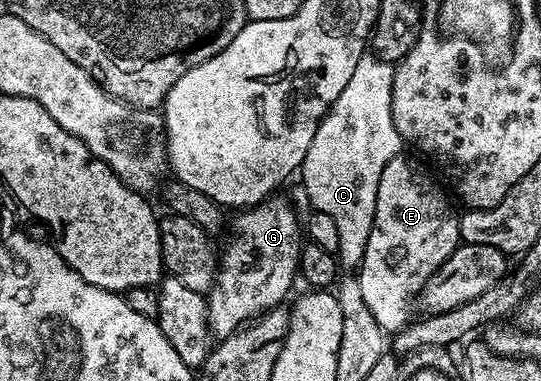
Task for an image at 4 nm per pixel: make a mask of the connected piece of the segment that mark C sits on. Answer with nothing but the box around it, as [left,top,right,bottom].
[303,55,405,266]

